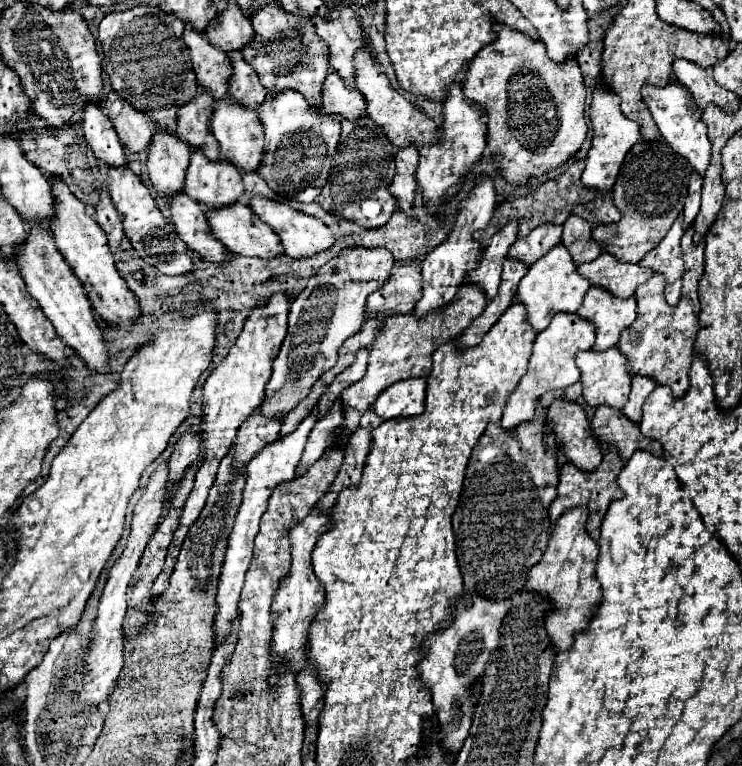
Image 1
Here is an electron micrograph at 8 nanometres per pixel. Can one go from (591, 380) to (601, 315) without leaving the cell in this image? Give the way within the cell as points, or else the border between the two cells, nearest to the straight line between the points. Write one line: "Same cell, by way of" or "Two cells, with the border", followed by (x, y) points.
Two cells, with the border (593, 349), (596, 351), (605, 351), (617, 346)

